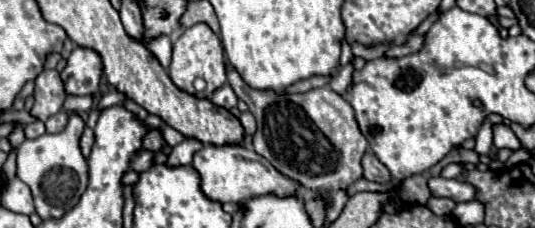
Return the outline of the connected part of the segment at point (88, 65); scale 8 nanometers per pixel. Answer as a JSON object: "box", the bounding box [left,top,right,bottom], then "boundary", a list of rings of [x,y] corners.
{"box":[61,47,101,95],"boundary":[[[75,47],[61,79],[67,95],[93,95],[101,81],[101,57],[85,47]]]}

